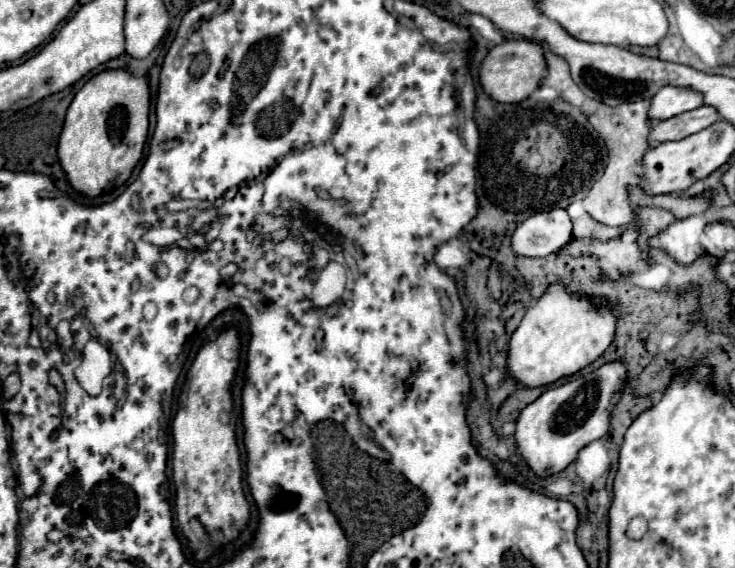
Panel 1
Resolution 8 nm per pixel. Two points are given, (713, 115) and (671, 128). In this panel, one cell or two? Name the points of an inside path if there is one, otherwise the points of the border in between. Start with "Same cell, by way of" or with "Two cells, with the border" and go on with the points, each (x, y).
Same cell, by way of (701, 121)

